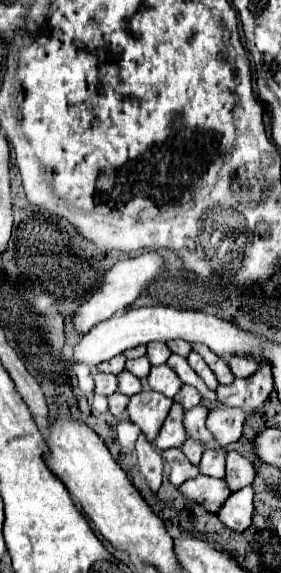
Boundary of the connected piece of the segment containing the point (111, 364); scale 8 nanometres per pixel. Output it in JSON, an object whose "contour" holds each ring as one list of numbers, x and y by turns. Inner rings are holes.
{"contour":[[115,355,115,359,109,359,107,363,99,363,99,371,103,373,113,373,113,375,119,375,123,369,125,369,125,355]]}

